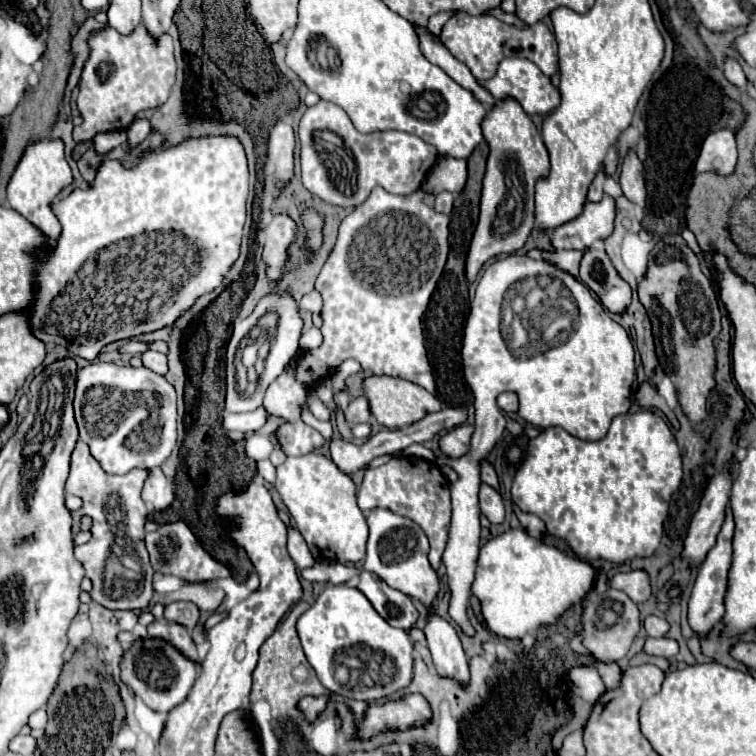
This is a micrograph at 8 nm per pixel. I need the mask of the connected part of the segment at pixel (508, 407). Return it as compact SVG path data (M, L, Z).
M501 393L497 397L497 405L501 411L505 413L511 413L511 411L517 411L517 395L515 393Z

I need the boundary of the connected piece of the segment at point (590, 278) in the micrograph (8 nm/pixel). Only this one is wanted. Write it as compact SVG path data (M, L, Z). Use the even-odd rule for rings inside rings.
M591 247L585 251L581 259L579 277L583 285L597 293L609 313L621 315L631 305L631 287L619 277L605 249Z

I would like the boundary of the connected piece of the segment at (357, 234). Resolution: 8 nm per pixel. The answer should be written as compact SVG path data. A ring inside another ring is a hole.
M375 187L369 199L341 221L337 243L315 283L317 291L323 295L323 311L321 311L323 343L317 349L301 351L297 359L293 361L293 367L285 371L283 375L279 375L277 381L273 381L265 393L263 407L267 411L267 417L283 419L283 423L275 429L275 443L281 447L285 455L293 455L293 457L307 455L311 451L321 449L327 443L325 437L317 429L303 423L301 411L309 409L307 405L309 391L321 379L327 379L329 375L333 375L345 359L359 361L363 373L399 377L399 379L417 383L435 395L435 377L433 377L433 369L429 365L429 357L425 349L421 319L429 307L431 295L443 273L447 253L449 253L449 217L433 209L425 209L421 189L411 195L401 197L401 195L391 195L383 191L381 187ZM409 243L417 251L403 251Z

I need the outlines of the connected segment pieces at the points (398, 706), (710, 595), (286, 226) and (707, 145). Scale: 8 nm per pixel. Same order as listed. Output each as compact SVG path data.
M403 695L401 699L387 701L383 705L371 703L357 723L357 737L371 739L387 731L407 731L413 727L425 727L433 719L429 701L423 695Z
M727 509L727 519L721 527L721 533L717 535L717 543L713 545L713 549L707 553L705 561L699 567L699 575L695 579L693 593L691 593L691 599L689 599L689 625L693 627L693 631L697 635L705 635L715 623L721 621L721 617L725 613L723 599L725 599L725 591L727 591L727 571L729 571L729 565L731 565L733 529L735 529L733 515L731 515L731 509Z
M285 215L273 217L269 223L261 223L257 231L257 243L263 247L263 259L269 265L269 279L273 285L277 285L285 275L287 265L287 247L295 239L297 223Z
M729 129L715 131L707 135L703 141L695 171L715 171L719 175L729 175L735 169L737 163L737 145L735 145L735 133Z

